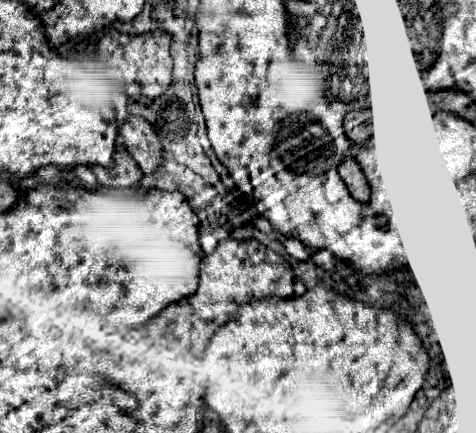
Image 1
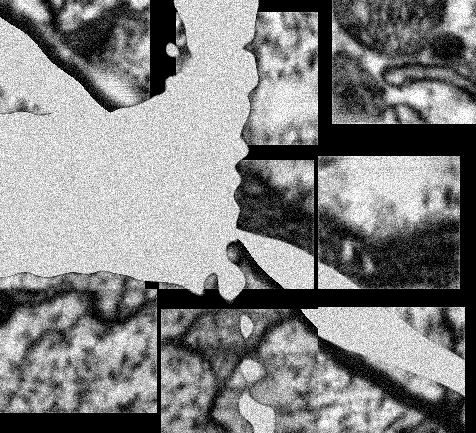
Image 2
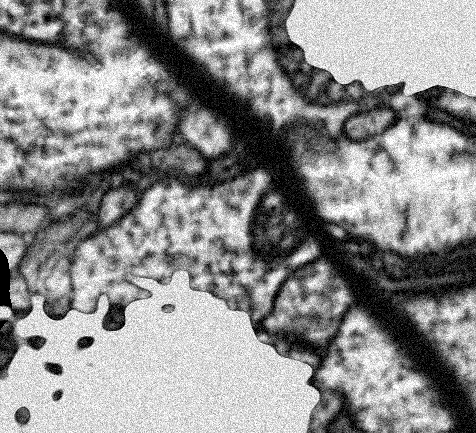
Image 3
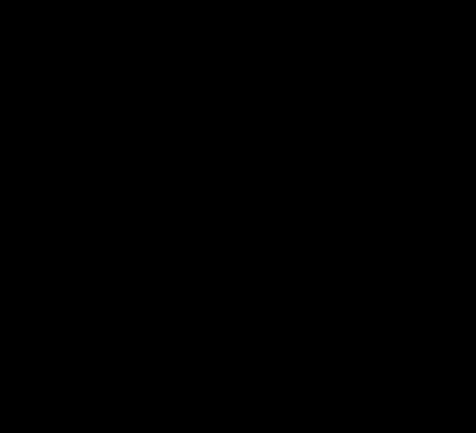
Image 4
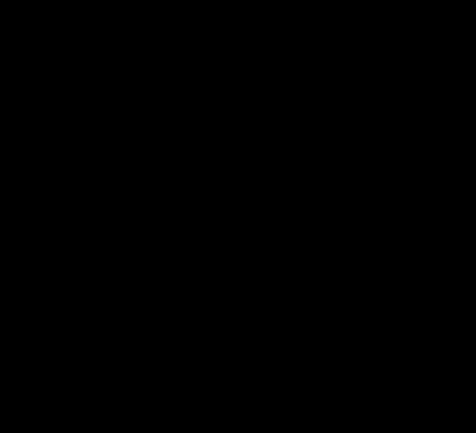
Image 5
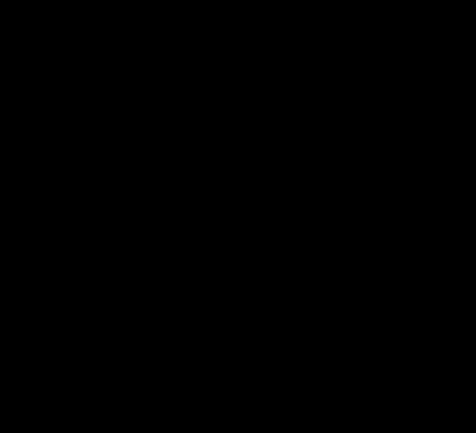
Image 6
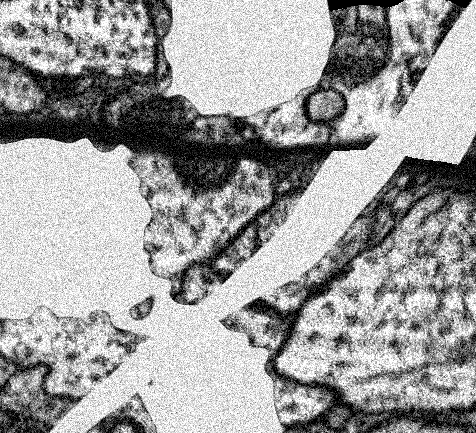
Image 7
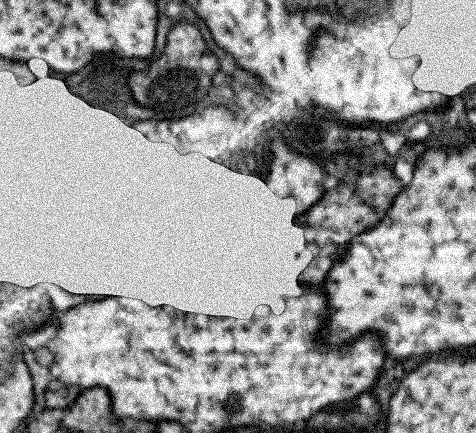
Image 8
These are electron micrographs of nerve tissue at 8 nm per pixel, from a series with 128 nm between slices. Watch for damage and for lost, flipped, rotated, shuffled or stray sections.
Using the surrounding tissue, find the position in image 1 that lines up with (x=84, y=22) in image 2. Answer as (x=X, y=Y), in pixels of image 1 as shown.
(x=76, y=38)

